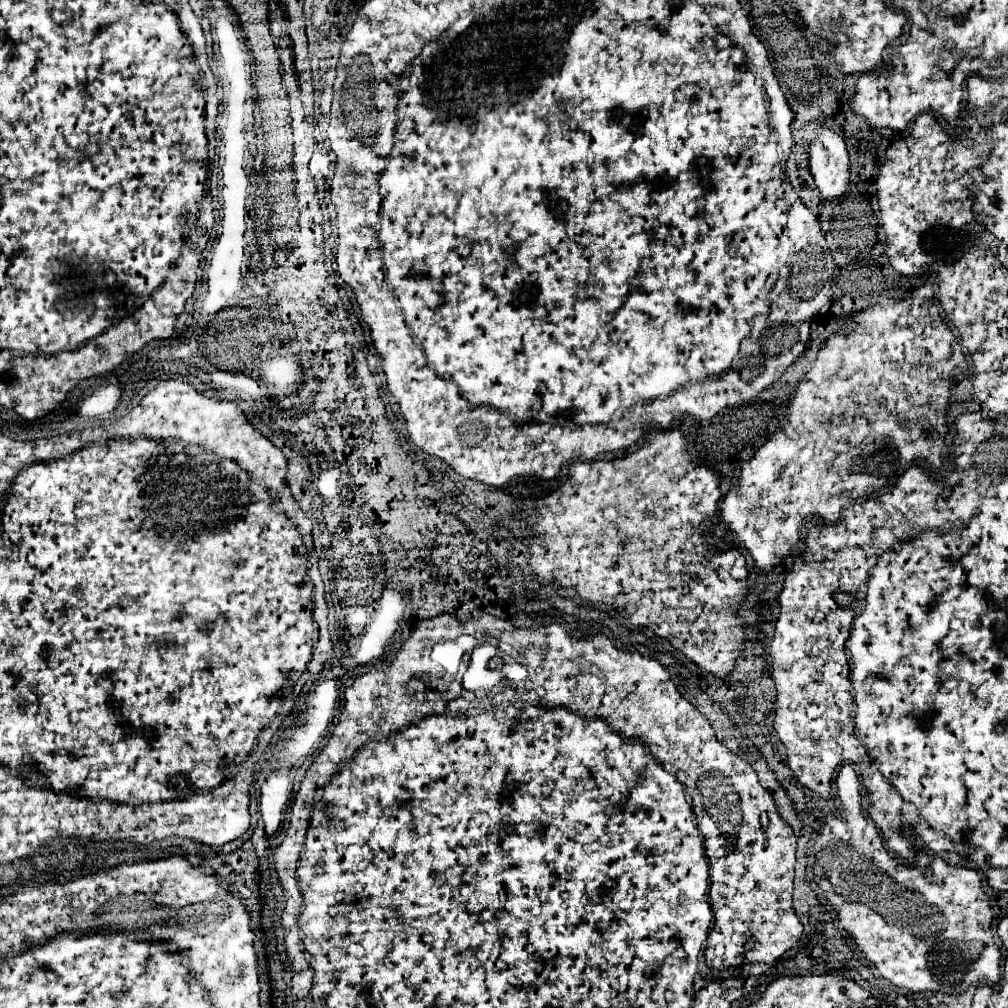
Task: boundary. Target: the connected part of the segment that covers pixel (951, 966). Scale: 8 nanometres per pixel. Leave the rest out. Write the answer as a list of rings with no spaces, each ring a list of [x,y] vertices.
[[[844,765],[840,769],[836,789],[842,801],[840,811],[824,817],[822,831],[816,841],[814,875],[818,887],[828,895],[830,905],[840,917],[840,923],[854,937],[854,943],[862,949],[864,957],[878,967],[882,977],[914,993],[962,993],[962,989],[968,989],[974,981],[996,983],[1000,977],[1002,953],[992,933],[992,907],[980,885],[980,875],[974,869],[950,867],[940,857],[926,857],[926,871],[916,863],[890,857],[880,829],[862,807],[860,781],[852,765]]]

